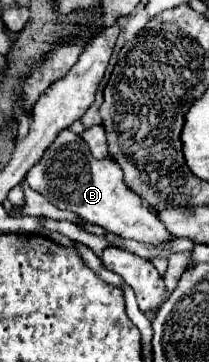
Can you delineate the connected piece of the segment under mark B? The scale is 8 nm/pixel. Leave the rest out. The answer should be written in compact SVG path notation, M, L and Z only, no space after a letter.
M68 128L60 132L40 164L36 164L28 172L26 182L32 190L46 196L54 206L70 210L120 238L132 238L148 246L160 246L174 238L158 220L158 216L142 206L140 196L136 196L136 192L132 192L124 184L124 174L120 172L120 166L114 160L96 160L88 152L84 140Z

